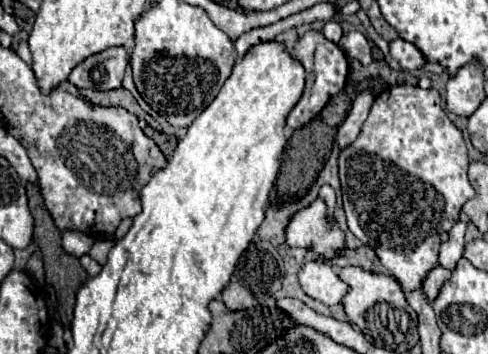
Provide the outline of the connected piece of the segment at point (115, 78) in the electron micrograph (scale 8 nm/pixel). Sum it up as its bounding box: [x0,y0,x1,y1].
[68,47,128,91]

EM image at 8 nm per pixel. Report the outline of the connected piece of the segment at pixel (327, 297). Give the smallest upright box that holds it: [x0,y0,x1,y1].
[298,261,348,307]

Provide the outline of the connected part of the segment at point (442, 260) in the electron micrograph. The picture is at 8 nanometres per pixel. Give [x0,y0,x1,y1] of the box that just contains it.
[438,219,468,269]

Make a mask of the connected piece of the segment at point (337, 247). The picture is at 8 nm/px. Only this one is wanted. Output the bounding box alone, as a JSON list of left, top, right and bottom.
[286,197,346,259]

